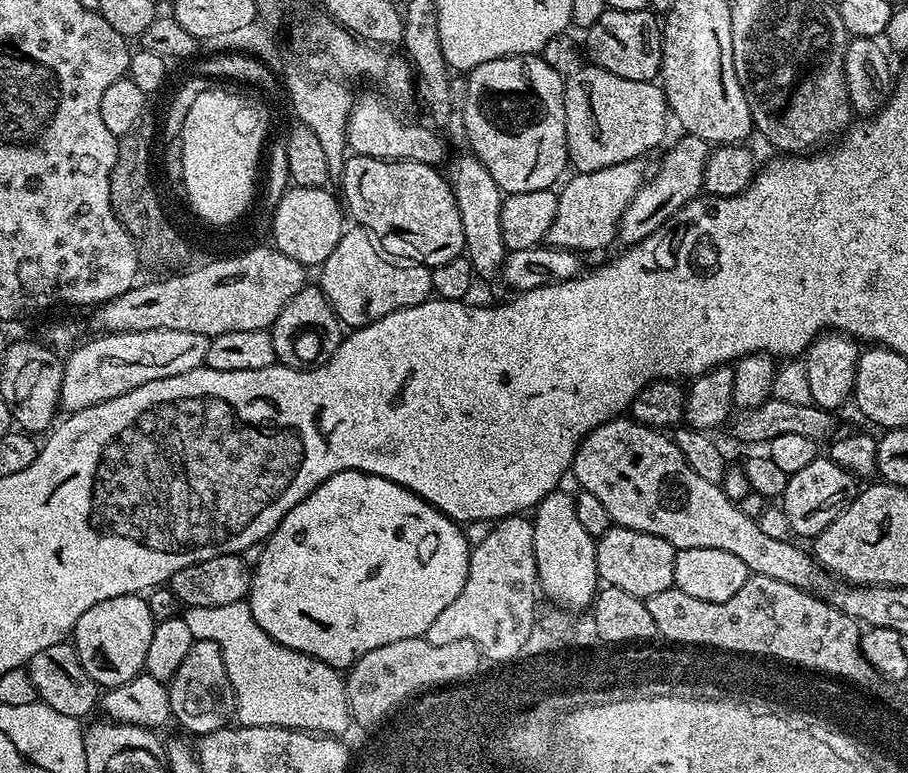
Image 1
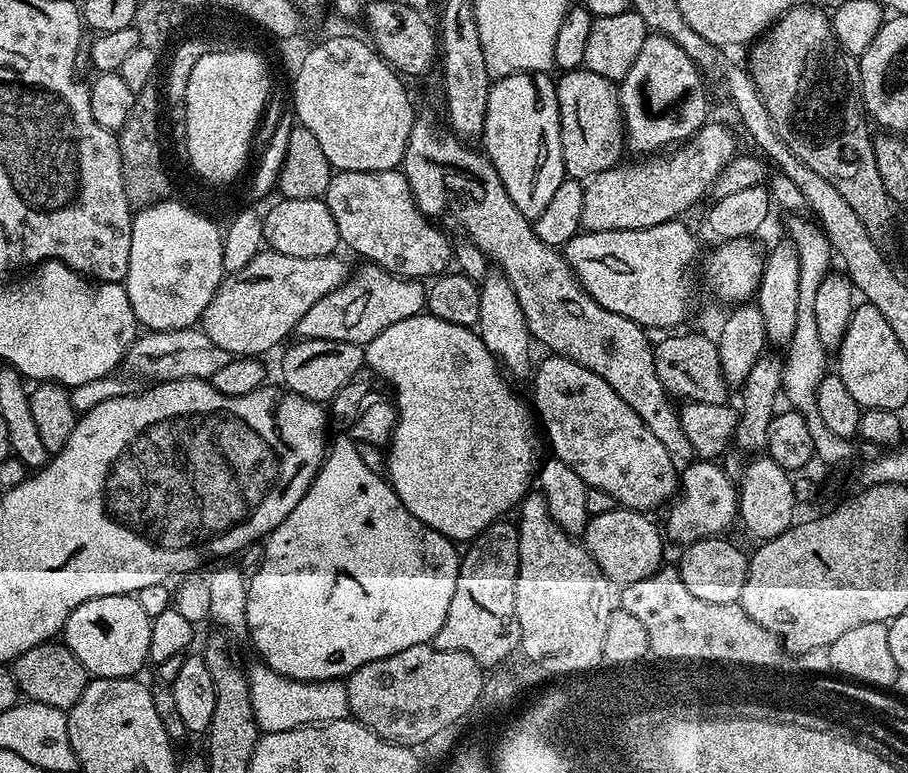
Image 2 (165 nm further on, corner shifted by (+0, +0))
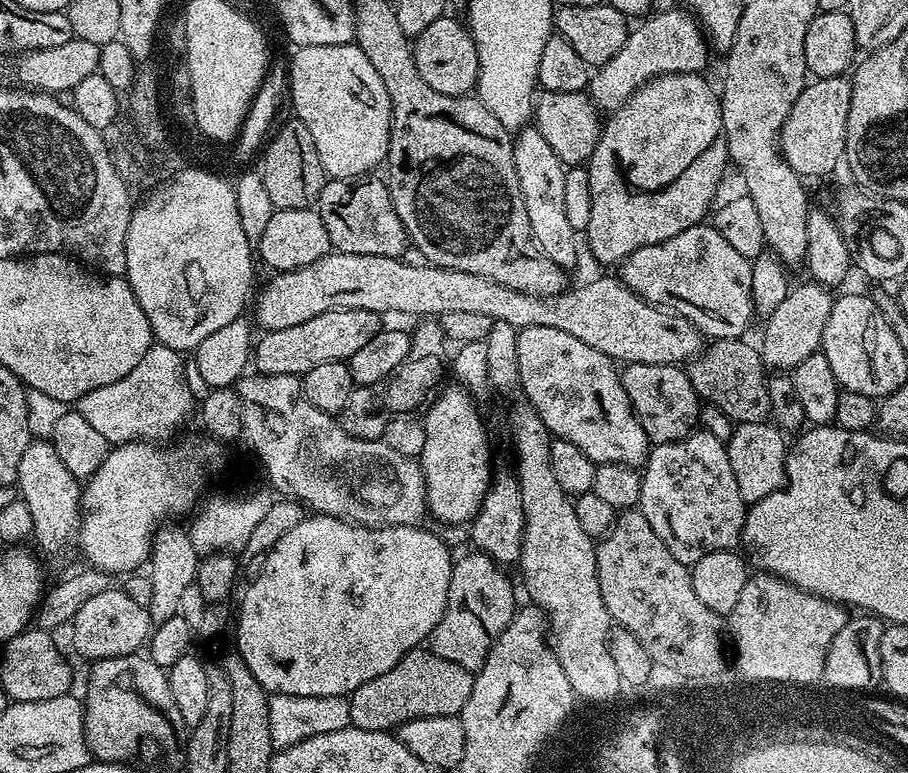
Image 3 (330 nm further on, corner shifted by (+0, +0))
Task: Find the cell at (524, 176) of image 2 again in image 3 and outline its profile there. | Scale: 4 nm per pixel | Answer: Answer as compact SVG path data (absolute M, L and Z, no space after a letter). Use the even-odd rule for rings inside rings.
M525 126L515 133L512 146L514 154L514 170L518 174L518 182L522 190L522 198L526 202L526 218L530 218L530 230L536 239L536 245L559 268L571 270L576 264L576 240L578 233L570 226L566 218L562 182L566 166L550 150L546 138L534 126Z

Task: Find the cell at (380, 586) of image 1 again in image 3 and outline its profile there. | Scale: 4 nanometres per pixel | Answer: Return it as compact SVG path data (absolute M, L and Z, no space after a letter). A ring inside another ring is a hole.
M319 514L305 515L304 520L289 530L272 549L267 552L262 574L252 585L245 587L244 597L240 600L240 617L236 620L235 651L246 662L250 674L258 680L265 692L274 696L297 696L298 698L330 698L331 696L351 697L358 686L370 682L370 678L378 678L378 674L386 674L390 666L397 664L407 652L421 647L431 636L432 631L444 613L443 608L448 601L450 578L454 556L448 553L448 548L432 532L427 532L424 526L399 524L389 528L363 528L360 524L349 524L333 516Z

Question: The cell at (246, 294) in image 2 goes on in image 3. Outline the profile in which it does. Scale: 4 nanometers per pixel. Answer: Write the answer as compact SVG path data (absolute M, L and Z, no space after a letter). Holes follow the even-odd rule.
M333 250L310 266L269 275L264 289L261 292L259 289L254 296L255 323L260 323L261 329L273 332L343 308L381 314L405 312L417 318L438 318L442 314L463 311L486 314L492 320L505 319L517 330L530 326L566 330L566 334L574 334L578 342L594 346L594 350L606 354L614 362L680 366L702 351L702 334L691 322L676 312L646 302L615 275L600 276L581 288L569 287L553 296L535 296L510 290L478 274L437 268L427 262L407 264L406 261L394 256L346 254Z

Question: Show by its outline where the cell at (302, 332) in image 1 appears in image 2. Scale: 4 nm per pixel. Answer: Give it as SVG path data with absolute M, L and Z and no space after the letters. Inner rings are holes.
M303 338L295 342L297 344L289 343L283 349L284 357L280 360L280 376L284 379L282 384L287 391L312 400L315 404L331 402L343 387L359 377L360 368L365 367L364 348L359 344Z

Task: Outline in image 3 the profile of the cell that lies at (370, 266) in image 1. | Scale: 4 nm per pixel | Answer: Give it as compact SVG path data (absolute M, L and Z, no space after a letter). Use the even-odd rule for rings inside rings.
M343 308L318 314L306 322L298 322L298 326L286 326L286 330L265 331L264 337L254 344L255 371L262 376L303 377L314 366L322 366L322 362L346 362L381 332L380 320L382 316L378 312Z

